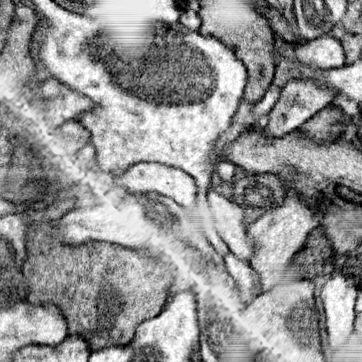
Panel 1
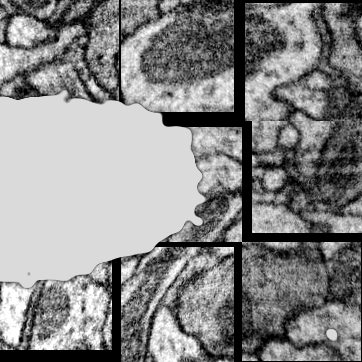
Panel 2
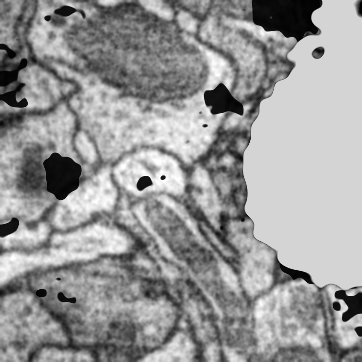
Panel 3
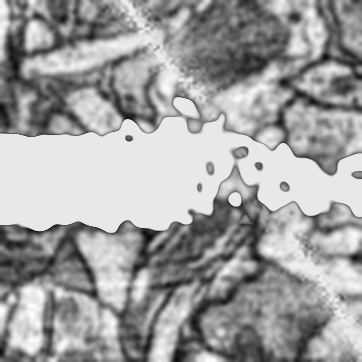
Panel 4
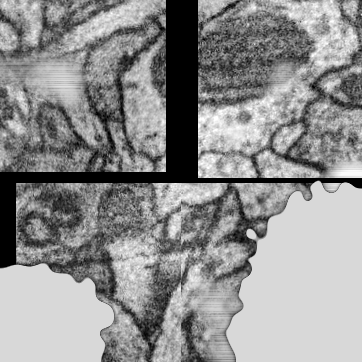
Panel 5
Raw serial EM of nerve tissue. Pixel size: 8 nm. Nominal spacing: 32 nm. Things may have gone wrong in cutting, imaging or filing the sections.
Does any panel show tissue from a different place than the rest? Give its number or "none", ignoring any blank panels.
none

